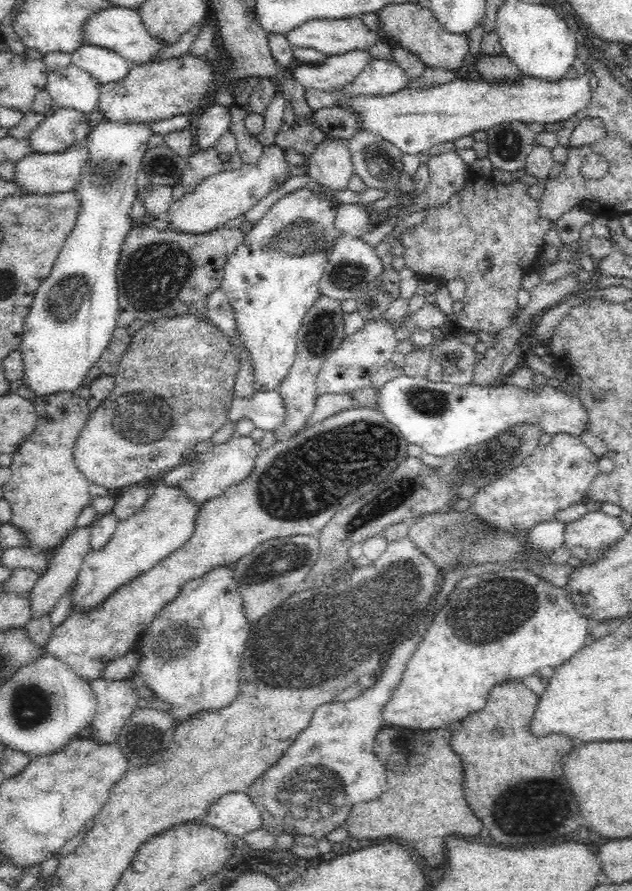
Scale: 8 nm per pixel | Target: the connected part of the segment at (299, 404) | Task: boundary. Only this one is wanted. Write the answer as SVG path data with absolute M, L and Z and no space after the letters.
M321 294L304 315L302 326L297 334L294 362L288 375L277 386L286 409L285 421L274 430L279 440L293 437L298 430L302 430L306 426L308 416L314 410L314 402L317 398L315 381L322 363L330 353L340 346L340 343L346 337L344 334L344 314L339 300Z

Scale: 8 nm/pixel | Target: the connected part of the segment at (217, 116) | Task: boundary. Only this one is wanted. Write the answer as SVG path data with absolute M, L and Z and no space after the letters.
M211 104L200 114L195 151L211 148L224 132L230 131L231 107Z

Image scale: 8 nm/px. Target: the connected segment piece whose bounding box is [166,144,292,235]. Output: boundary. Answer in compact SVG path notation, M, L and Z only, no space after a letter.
M276 144L264 146L262 156L256 164L242 164L238 169L221 171L204 179L191 193L185 193L170 205L166 212L166 218L170 220L168 228L202 235L223 227L232 218L246 214L268 193L290 180L286 174L292 165L286 161L285 149Z

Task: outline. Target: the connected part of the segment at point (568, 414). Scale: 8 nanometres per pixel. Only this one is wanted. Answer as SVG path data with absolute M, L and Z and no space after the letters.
M401 374L376 389L372 409L398 427L406 442L421 446L423 452L432 456L449 457L456 450L466 450L472 444L492 440L508 426L524 422L537 424L548 434L582 434L587 428L588 412L576 391L568 393L550 385L544 388L532 385L524 389L506 383L491 387L476 384L458 386Z

